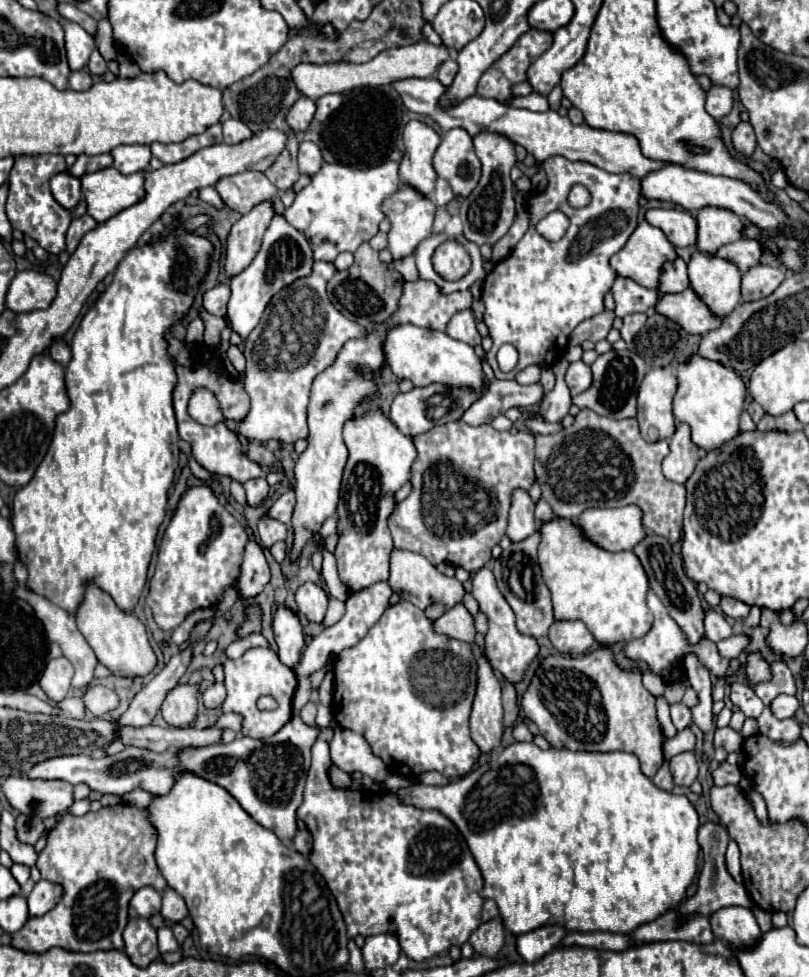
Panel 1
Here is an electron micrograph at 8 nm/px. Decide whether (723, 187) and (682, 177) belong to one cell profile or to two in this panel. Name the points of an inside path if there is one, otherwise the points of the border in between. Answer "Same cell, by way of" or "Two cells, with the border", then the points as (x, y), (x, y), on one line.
Same cell, by way of (683, 186)

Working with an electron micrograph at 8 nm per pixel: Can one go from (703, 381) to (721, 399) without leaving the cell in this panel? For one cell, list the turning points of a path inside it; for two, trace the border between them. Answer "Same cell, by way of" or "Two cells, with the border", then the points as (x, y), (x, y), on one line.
Same cell, by way of (712, 389)

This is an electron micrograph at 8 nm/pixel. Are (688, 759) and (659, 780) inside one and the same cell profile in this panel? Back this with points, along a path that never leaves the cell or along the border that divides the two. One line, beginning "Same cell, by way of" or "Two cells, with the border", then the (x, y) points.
Two cells, with the border (667, 762), (669, 765), (669, 770), (671, 771), (673, 777), (673, 782), (676, 785)

